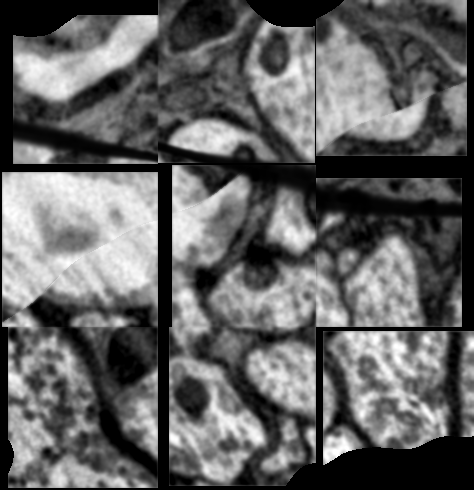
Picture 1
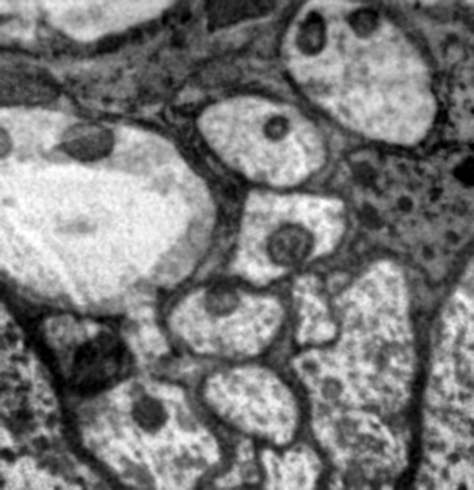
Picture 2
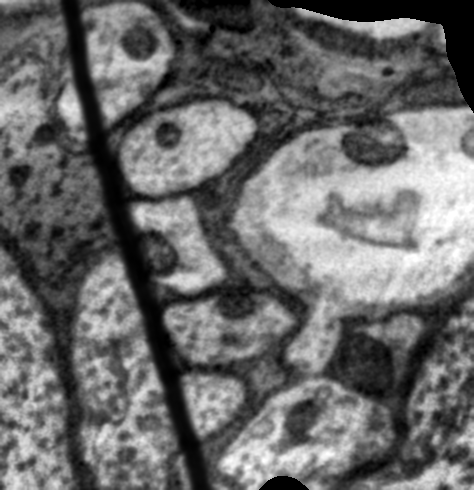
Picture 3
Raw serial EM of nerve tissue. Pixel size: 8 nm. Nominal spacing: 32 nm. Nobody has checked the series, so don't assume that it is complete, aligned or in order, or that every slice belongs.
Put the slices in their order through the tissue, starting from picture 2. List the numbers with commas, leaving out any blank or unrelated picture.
2, 1, 3

